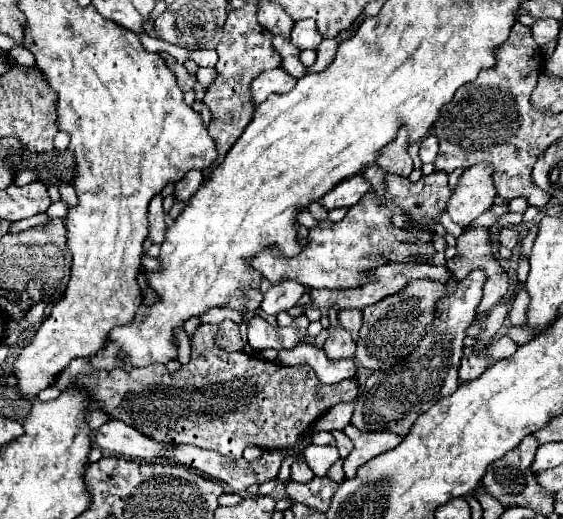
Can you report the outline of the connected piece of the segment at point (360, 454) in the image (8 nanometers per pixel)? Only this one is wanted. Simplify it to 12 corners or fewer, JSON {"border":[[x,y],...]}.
{"border":[[348,424],[354,444],[344,460],[346,478],[360,464],[396,448],[404,440],[392,430],[370,432]]}

